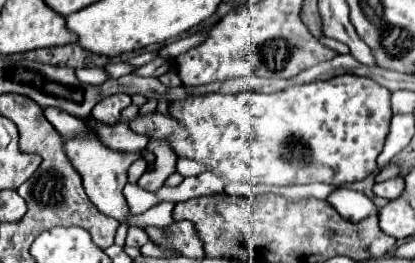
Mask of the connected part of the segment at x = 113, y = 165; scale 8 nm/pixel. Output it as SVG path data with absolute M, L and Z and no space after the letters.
M45 107L43 109L47 121L59 131L59 135L63 137L63 147L65 147L65 155L69 157L69 161L73 163L73 167L79 171L81 179L83 179L83 187L85 187L85 193L89 195L89 199L93 201L93 205L113 217L113 219L119 219L123 221L125 217L129 217L131 213L127 211L127 203L125 203L125 197L123 197L123 187L127 183L127 169L129 165L139 159L141 155L139 153L125 153L125 151L115 151L115 149L109 149L105 147L89 129L87 125L83 123L83 119L75 117L75 115L69 115L67 111L59 109L59 107Z

